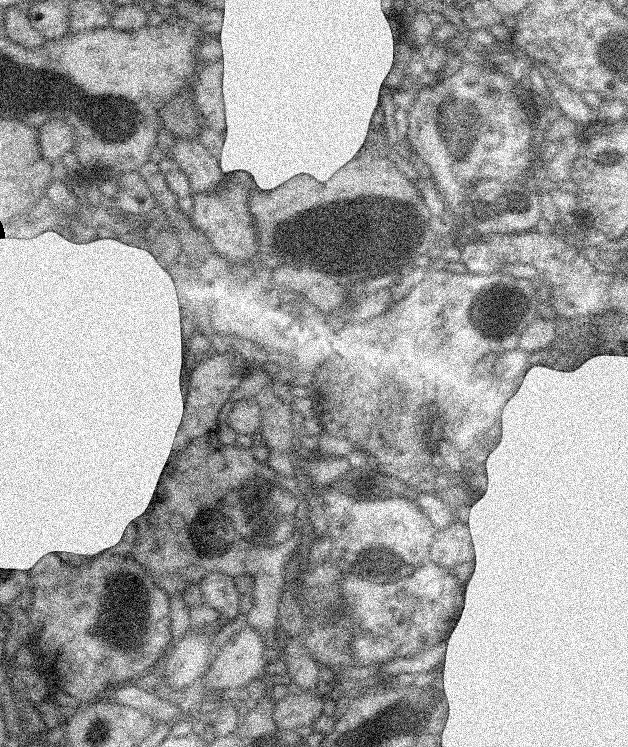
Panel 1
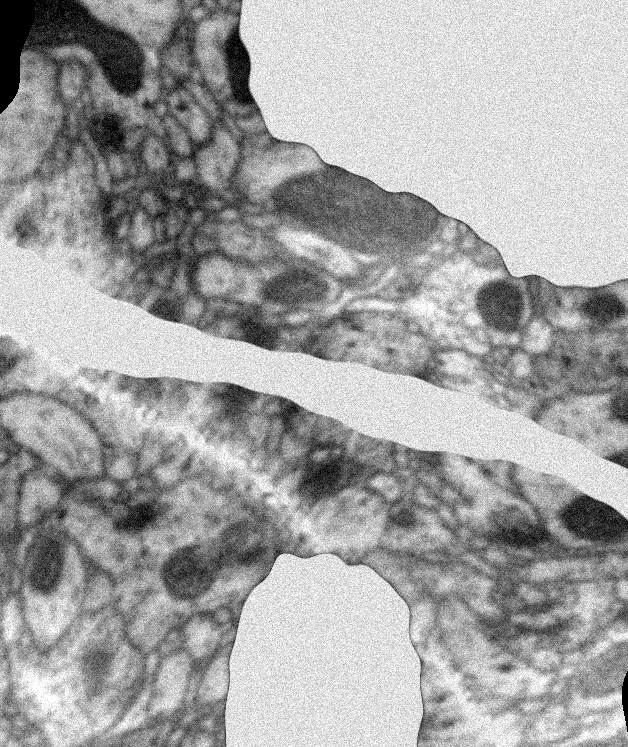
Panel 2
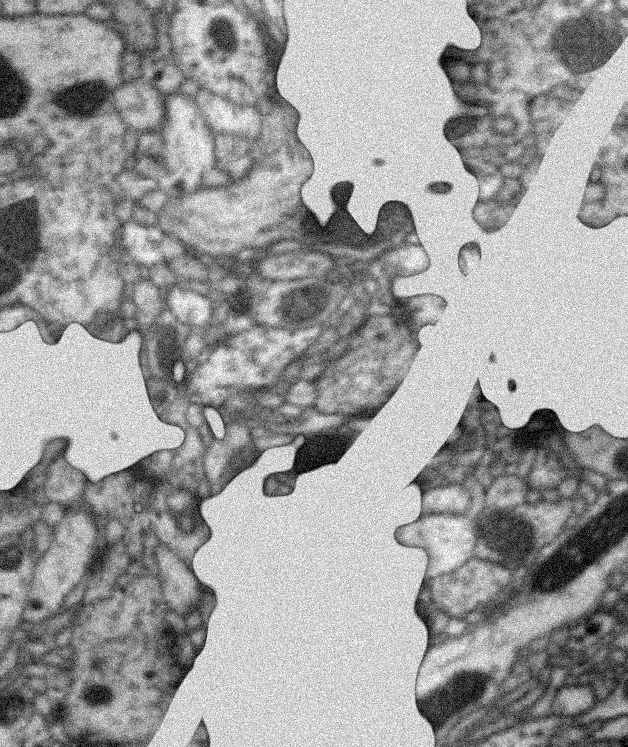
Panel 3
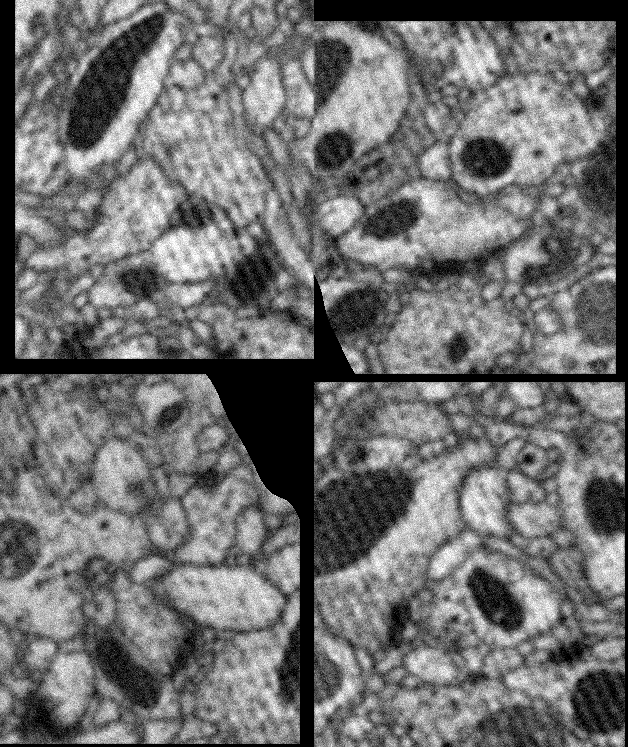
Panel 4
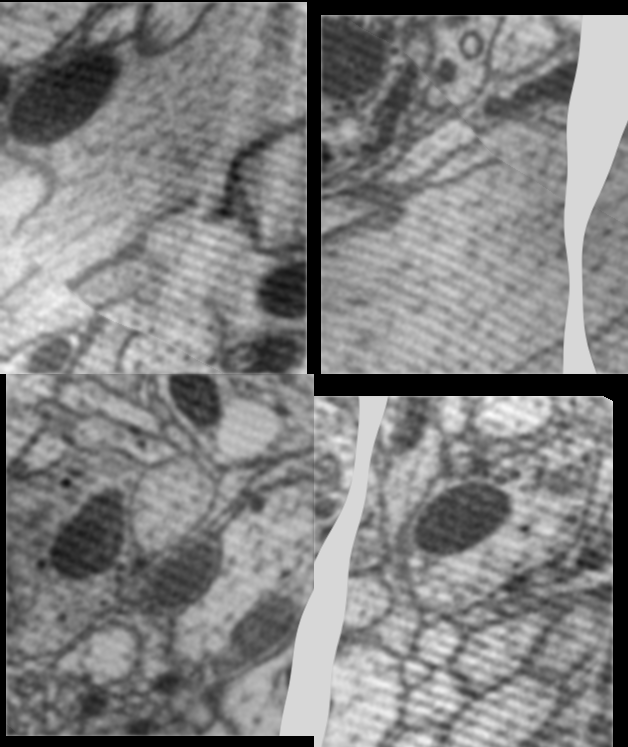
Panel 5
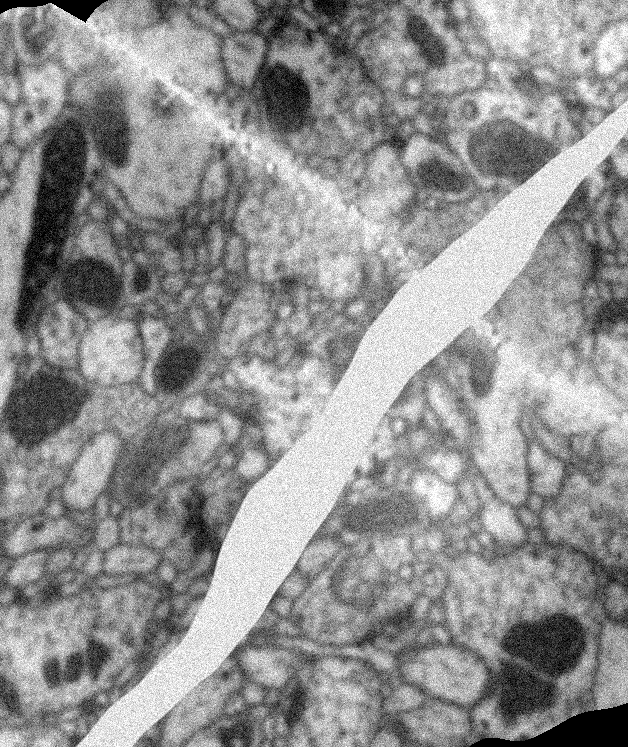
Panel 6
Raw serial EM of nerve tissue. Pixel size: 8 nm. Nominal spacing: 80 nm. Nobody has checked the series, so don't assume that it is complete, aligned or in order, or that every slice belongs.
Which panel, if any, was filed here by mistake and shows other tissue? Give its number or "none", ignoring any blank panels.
5

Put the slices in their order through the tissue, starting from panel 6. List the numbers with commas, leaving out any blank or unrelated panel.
6, 3, 4, 2, 1

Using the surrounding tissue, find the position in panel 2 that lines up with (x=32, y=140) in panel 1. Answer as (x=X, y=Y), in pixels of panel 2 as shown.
(x=59, y=70)

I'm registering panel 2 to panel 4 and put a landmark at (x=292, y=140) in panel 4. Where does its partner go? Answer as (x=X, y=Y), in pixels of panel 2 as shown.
(x=232, y=611)

